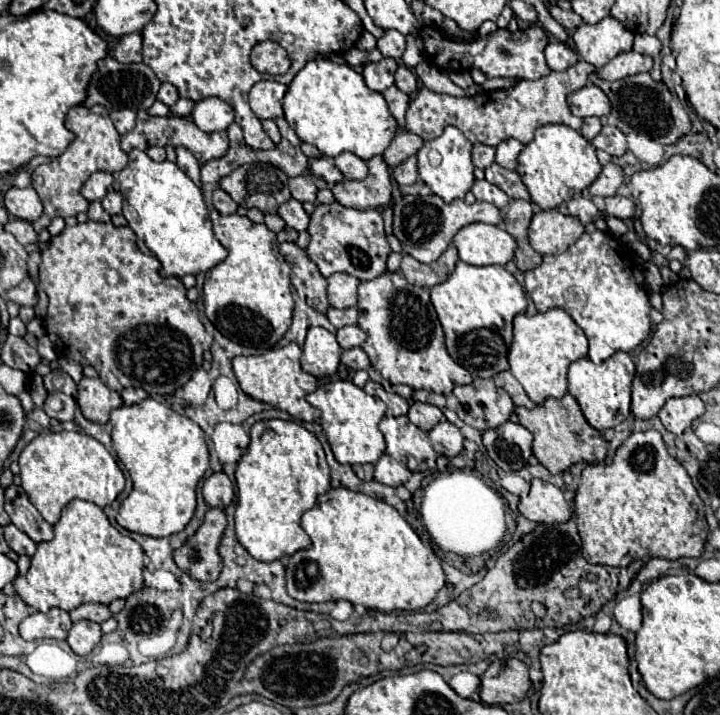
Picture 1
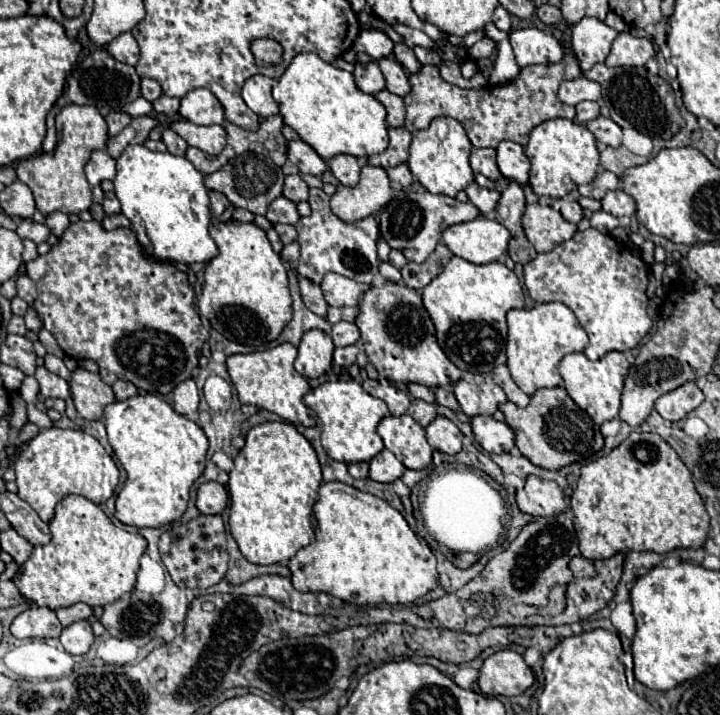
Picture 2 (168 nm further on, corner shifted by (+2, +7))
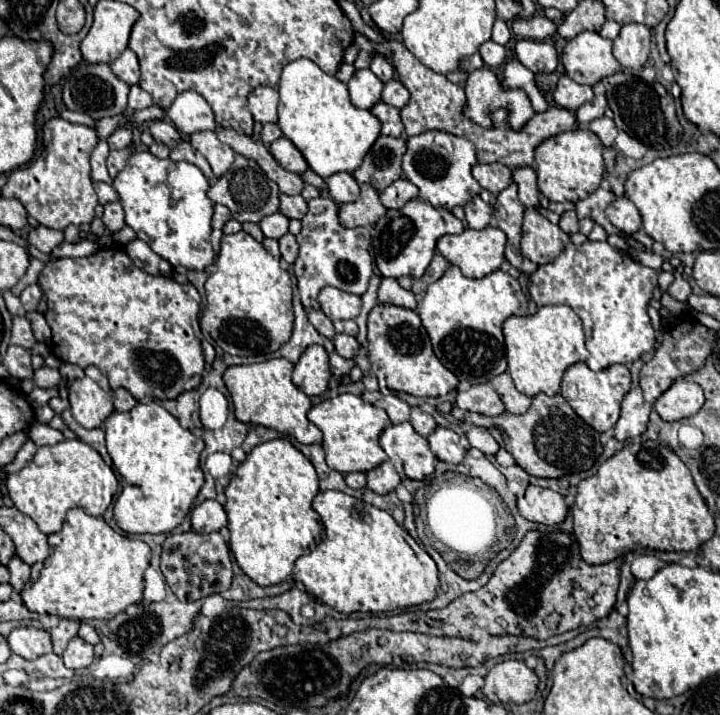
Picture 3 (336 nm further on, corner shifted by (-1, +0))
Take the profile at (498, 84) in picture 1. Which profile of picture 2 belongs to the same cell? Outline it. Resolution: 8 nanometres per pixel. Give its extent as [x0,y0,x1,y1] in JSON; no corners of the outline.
[510,27,564,67]

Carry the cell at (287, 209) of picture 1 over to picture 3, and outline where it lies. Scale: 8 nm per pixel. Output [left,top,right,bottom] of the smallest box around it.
[259,212,289,240]

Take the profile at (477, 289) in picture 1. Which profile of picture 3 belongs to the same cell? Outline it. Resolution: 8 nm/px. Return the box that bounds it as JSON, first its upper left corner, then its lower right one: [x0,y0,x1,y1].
[417,266,527,384]

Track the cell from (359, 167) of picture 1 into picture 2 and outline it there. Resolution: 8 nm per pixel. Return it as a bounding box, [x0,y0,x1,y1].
[330,155,360,187]

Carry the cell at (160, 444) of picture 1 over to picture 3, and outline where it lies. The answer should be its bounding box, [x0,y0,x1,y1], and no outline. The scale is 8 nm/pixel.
[105,401,203,534]

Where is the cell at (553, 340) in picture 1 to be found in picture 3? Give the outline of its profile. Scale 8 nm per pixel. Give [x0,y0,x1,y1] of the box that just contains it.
[503,306,589,396]

